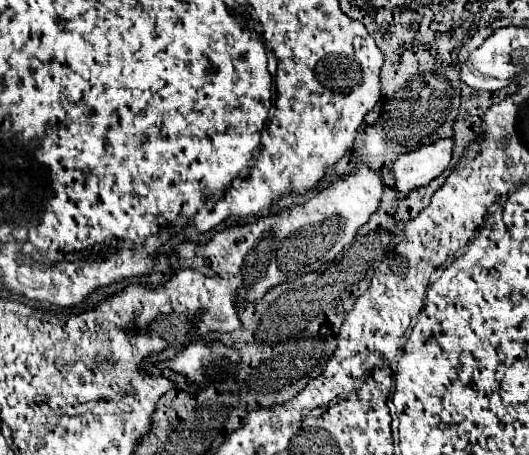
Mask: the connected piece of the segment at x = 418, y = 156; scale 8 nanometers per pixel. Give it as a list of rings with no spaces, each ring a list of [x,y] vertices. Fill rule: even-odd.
[[[438,139],[432,145],[400,155],[400,159],[392,167],[396,191],[410,193],[412,189],[424,187],[432,179],[442,175],[442,171],[450,165],[452,145],[454,139]]]

